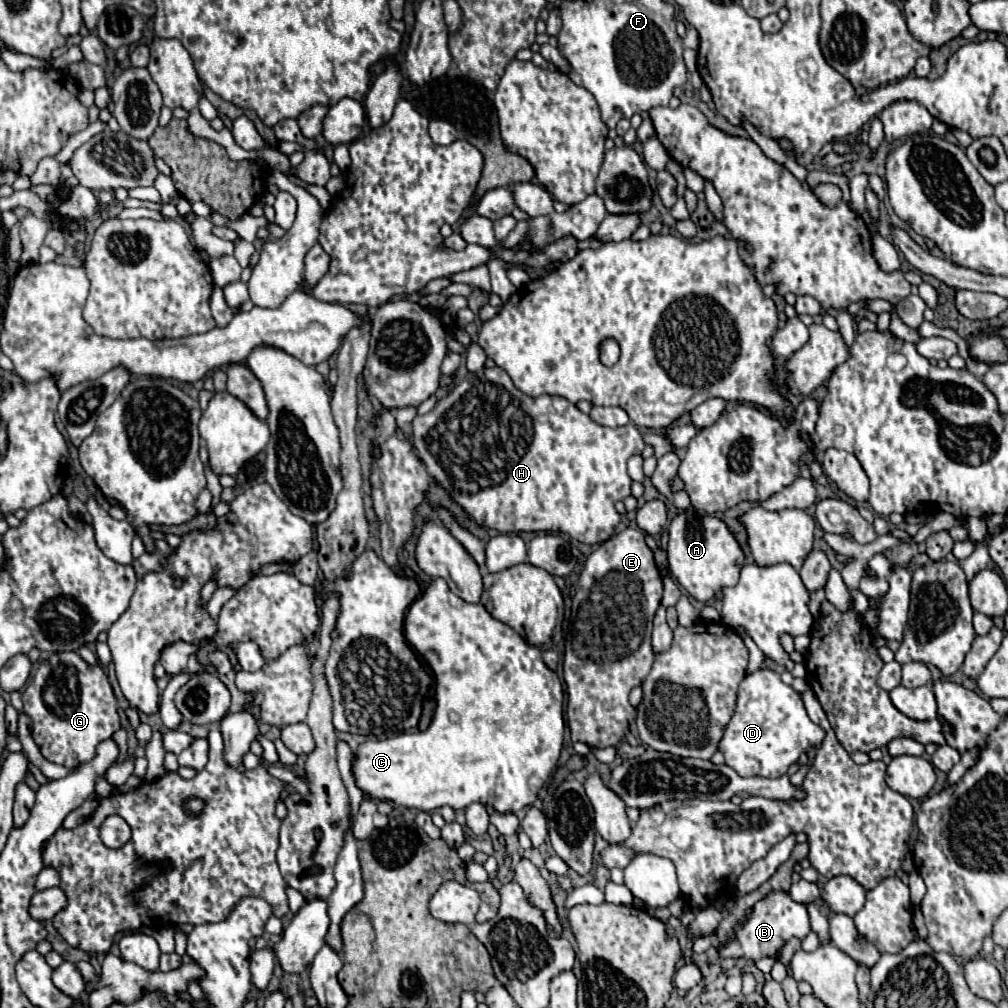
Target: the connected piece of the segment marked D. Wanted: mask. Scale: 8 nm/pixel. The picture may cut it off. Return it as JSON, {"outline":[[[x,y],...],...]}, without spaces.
{"outline":[[[755,670],[753,674],[745,674],[739,684],[737,706],[725,726],[719,750],[725,756],[725,764],[739,776],[779,778],[787,774],[789,766],[795,764],[801,754],[821,744],[823,738],[825,730],[811,722],[801,694],[787,686],[775,670]]]}

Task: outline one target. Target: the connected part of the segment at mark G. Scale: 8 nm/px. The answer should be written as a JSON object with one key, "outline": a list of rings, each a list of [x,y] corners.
{"outline":[[[61,652],[43,660],[23,690],[23,706],[31,718],[33,740],[41,754],[49,762],[69,768],[91,760],[97,744],[121,728],[117,698],[105,670],[101,666],[89,666],[77,652]]]}

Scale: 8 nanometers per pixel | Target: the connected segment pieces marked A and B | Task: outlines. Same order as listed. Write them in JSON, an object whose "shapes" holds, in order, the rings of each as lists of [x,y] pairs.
{"shapes":[[[[685,512],[677,514],[669,524],[669,570],[677,582],[699,602],[707,602],[725,586],[735,586],[739,580],[739,570],[745,564],[745,554],[727,528],[727,524],[717,516],[687,516]]],[[[771,892],[765,900],[757,902],[753,906],[753,914],[747,916],[747,920],[737,926],[737,938],[717,950],[719,950],[719,956],[723,958],[759,960],[763,956],[771,956],[777,950],[781,950],[789,938],[805,938],[809,930],[811,926],[809,926],[807,906],[793,902],[787,892]]]]}

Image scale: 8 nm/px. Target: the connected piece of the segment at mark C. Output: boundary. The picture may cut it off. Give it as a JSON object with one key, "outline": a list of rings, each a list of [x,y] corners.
{"outline":[[[435,578],[409,606],[405,638],[435,674],[435,716],[425,731],[403,732],[395,738],[371,736],[363,742],[353,762],[357,786],[365,796],[423,812],[437,810],[445,804],[459,810],[471,802],[479,802],[501,814],[531,806],[557,766],[565,734],[563,688],[557,674],[543,664],[541,650],[493,618],[481,604],[463,602],[449,590],[443,578]]]}

